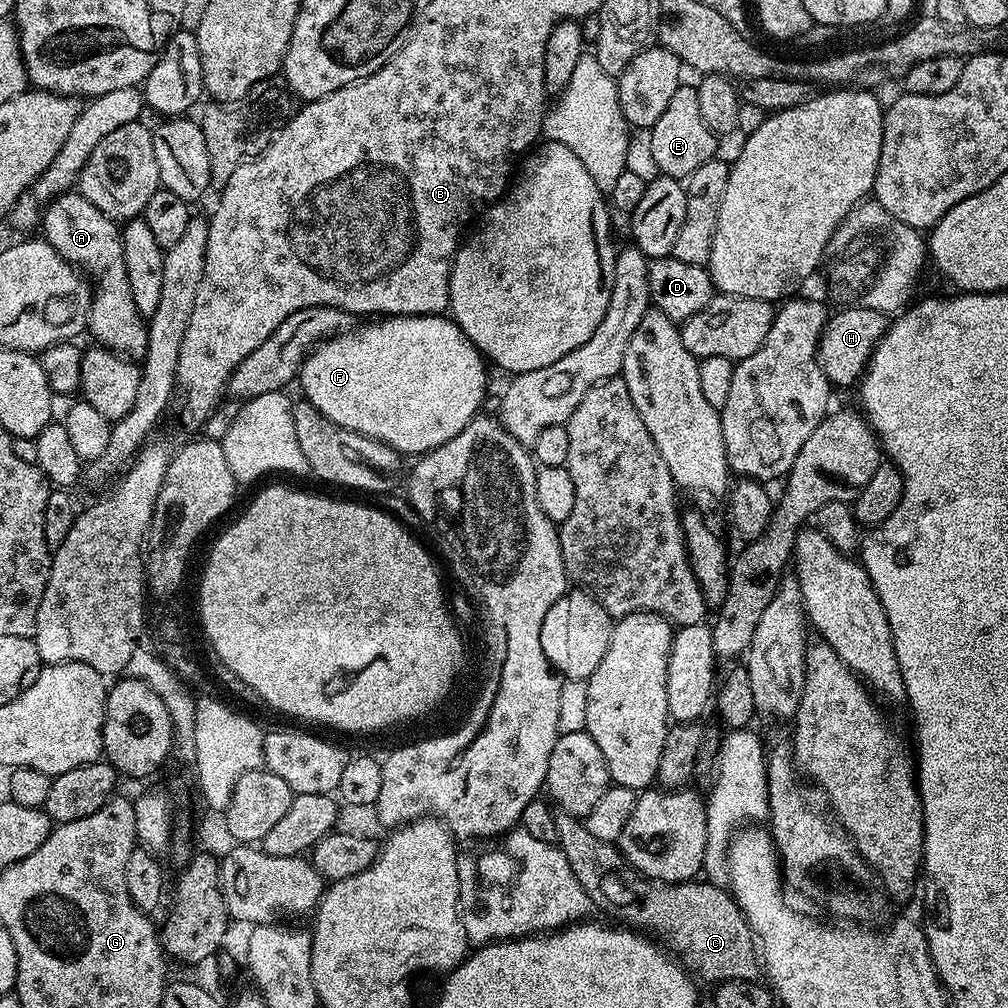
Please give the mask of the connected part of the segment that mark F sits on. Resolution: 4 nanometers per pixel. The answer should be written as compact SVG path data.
M447 315L385 316L373 319L371 322L361 323L353 328L351 332L343 332L337 336L331 336L330 339L323 340L321 344L317 344L304 360L304 365L300 367L298 385L300 384L301 390L304 391L303 399L307 403L313 404L330 422L334 422L351 432L357 432L363 436L380 440L383 444L390 445L390 447L395 448L401 454L407 454L407 452L423 454L434 451L436 448L441 447L443 443L450 441L471 420L477 417L481 411L480 403L484 400L484 391L488 388L488 372L484 369L484 364L486 365L486 360L482 353L473 346L470 338L466 338L466 334L458 327L456 321Z

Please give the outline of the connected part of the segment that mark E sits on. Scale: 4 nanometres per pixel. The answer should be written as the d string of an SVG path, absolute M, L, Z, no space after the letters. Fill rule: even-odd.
M688 82L681 83L680 88L674 90L666 110L662 110L662 115L658 118L658 122L654 122L650 131L652 133L650 154L654 154L656 171L659 175L673 176L681 182L687 181L688 176L694 174L698 166L702 166L702 162L711 160L717 155L718 138L710 130L710 126L702 122L702 114L698 110L698 94L691 83L689 85Z

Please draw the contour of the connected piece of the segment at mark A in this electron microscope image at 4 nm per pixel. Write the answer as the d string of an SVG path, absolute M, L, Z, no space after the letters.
M69 190L48 201L42 212L43 228L43 239L54 246L54 250L58 250L66 262L76 265L81 273L94 281L87 327L87 331L92 332L96 339L93 341L101 348L109 348L129 358L143 357L148 346L148 326L131 296L126 263L123 262L121 225L102 214L102 210L98 210L98 206L94 206L94 202L87 200L80 191Z

